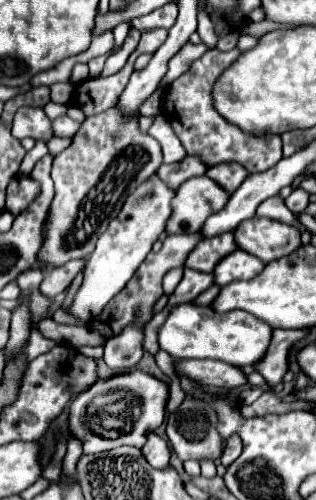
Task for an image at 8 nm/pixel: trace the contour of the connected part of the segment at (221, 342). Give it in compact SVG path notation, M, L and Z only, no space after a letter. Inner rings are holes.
M193 303L175 307L159 329L161 349L165 349L175 359L217 359L237 367L257 365L263 361L263 353L267 353L271 337L271 325L259 321L259 317L251 317L251 313L213 313L211 307L199 307Z

